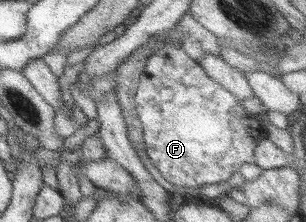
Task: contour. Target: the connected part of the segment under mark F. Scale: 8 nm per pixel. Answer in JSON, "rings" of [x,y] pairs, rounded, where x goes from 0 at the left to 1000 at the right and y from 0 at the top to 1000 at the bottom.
{"rings":[[[582,189],[526,207],[480,257],[435,455],[464,572],[471,689],[523,797],[562,838],[641,851],[722,815],[775,824],[781,752],[794,734],[827,734],[827,671],[866,617],[840,523],[804,505],[788,450],[696,369],[647,284],[588,221]]]}

